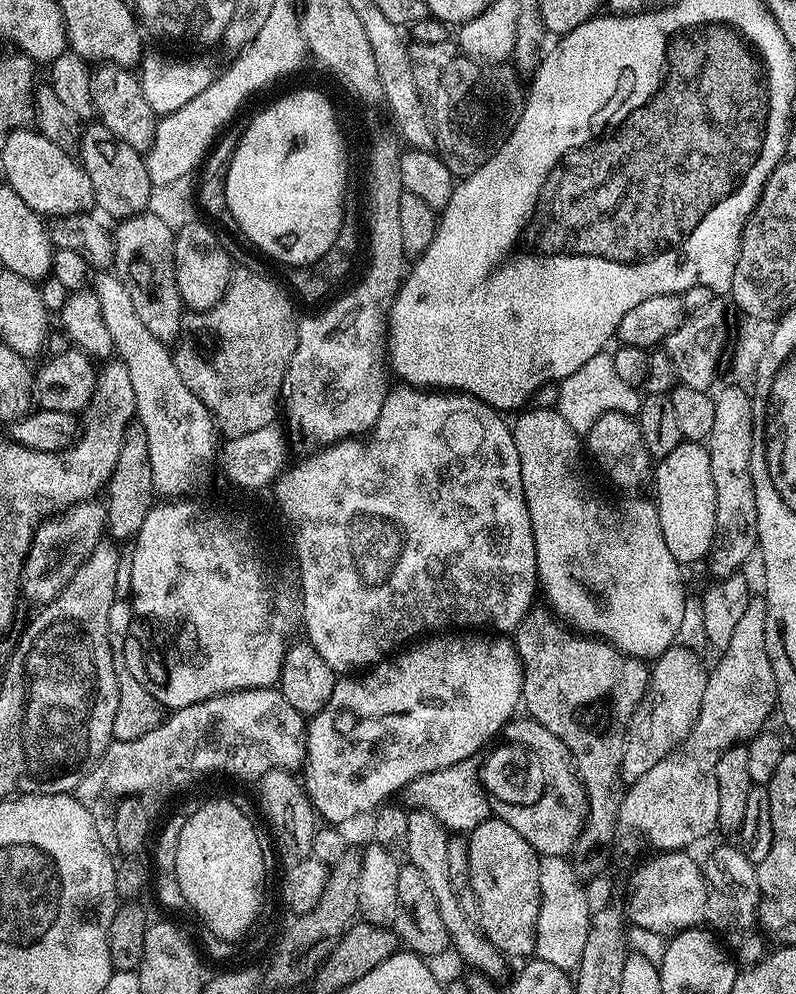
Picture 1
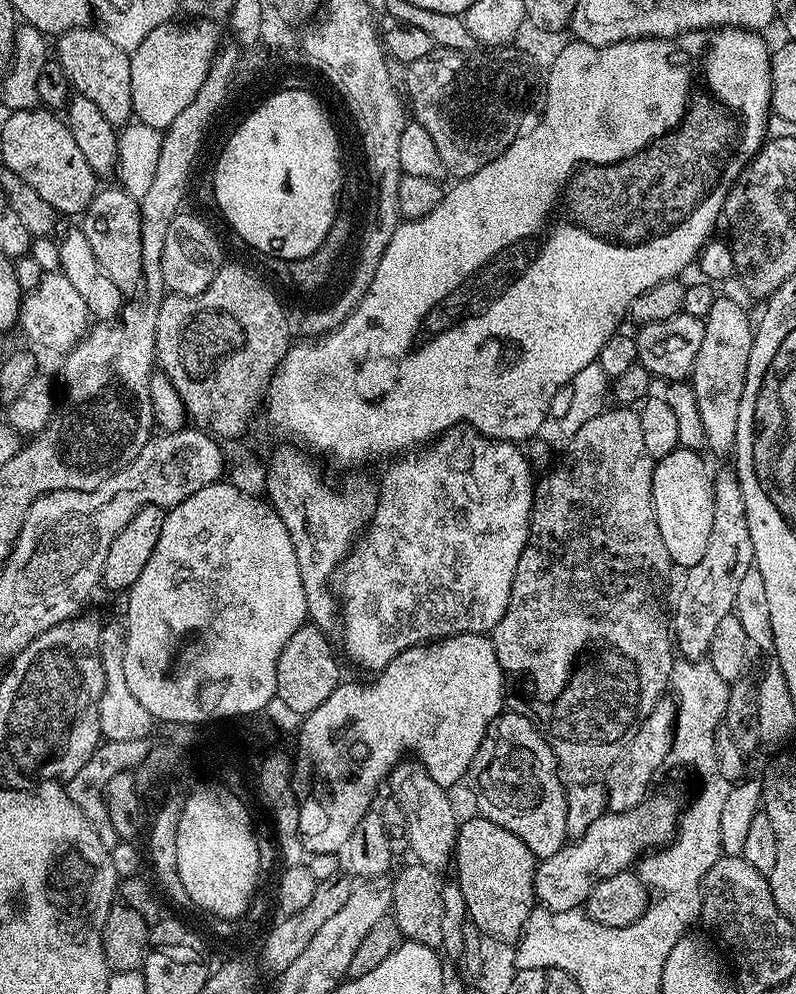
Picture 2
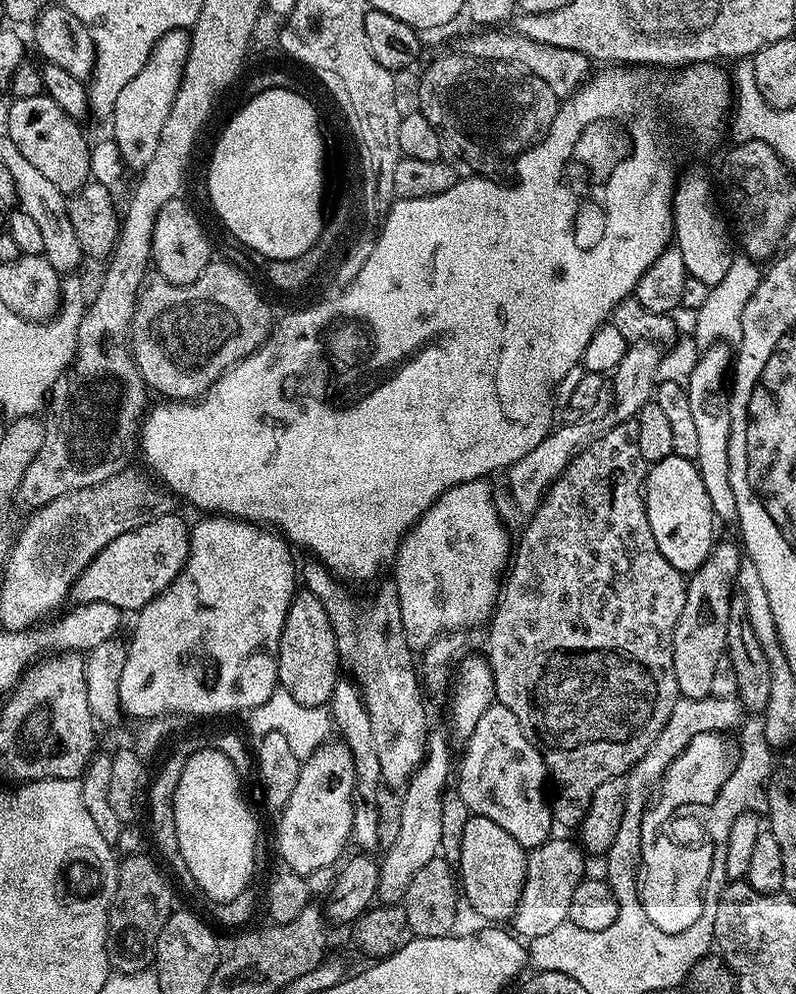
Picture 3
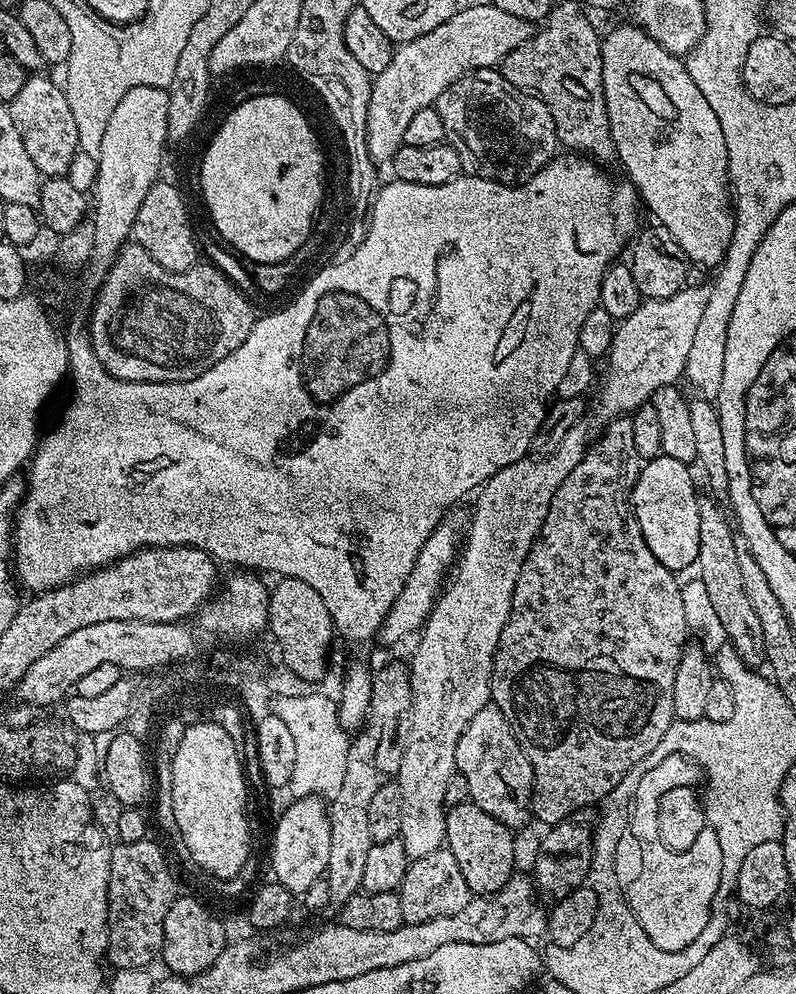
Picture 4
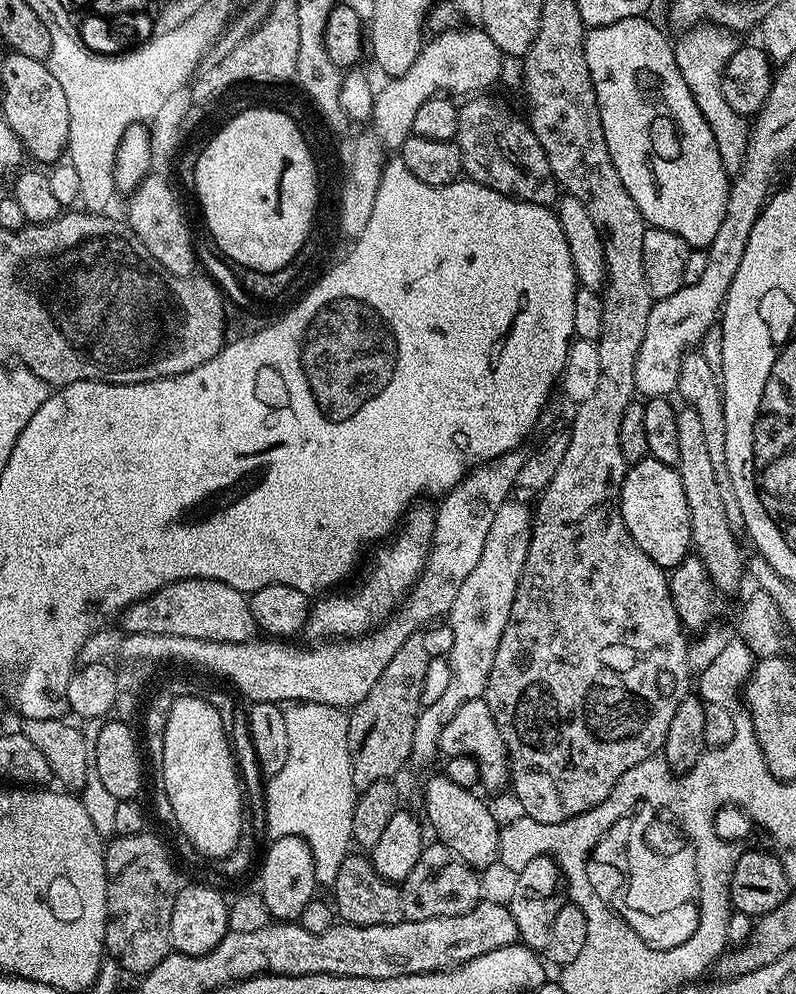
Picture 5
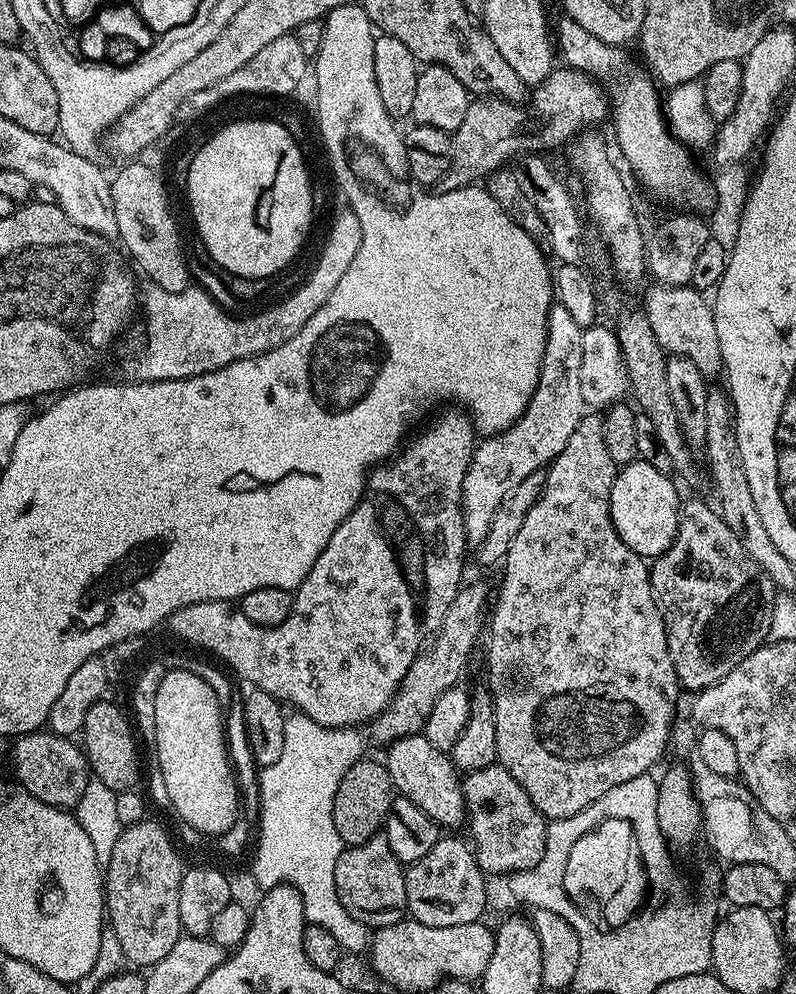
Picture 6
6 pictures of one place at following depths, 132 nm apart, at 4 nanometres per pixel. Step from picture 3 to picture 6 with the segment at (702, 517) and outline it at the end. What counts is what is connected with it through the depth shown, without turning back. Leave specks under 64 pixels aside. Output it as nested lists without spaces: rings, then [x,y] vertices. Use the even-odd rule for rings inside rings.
[[[644,458],[623,465],[617,471],[616,481],[610,490],[612,521],[622,542],[626,542],[630,550],[642,557],[655,558],[662,555],[676,537],[682,496],[676,493],[672,478],[669,473],[654,470],[652,463]]]

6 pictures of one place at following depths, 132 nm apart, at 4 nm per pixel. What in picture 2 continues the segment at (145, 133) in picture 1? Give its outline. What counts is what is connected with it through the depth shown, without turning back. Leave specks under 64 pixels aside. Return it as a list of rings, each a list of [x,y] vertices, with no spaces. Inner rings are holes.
[[[89,26],[72,28],[69,32],[60,33],[54,44],[54,60],[62,66],[69,85],[79,95],[90,98],[90,102],[98,105],[98,110],[102,110],[106,122],[114,126],[124,126],[133,119],[130,98],[130,55],[114,46],[114,42],[106,38],[103,30]]]

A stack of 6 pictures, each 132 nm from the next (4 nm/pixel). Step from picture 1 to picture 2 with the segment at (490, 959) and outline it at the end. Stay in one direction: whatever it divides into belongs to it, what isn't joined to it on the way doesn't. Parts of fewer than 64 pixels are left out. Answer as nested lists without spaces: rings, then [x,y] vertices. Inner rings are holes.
[[[405,758],[392,769],[390,785],[392,784],[391,799],[402,806],[402,814],[406,814],[406,834],[408,835],[408,852],[419,863],[437,870],[451,865],[456,849],[456,808],[452,805],[449,789],[438,786],[434,778],[415,758]]]

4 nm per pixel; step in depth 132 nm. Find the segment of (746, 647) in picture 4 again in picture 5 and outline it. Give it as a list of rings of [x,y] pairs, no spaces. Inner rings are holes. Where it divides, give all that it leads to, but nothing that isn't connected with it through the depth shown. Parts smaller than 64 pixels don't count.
[[[684,406],[677,411],[676,417],[678,418],[678,462],[674,467],[676,473],[682,478],[682,490],[686,490],[686,506],[690,506],[692,548],[695,555],[699,556],[700,561],[706,566],[717,593],[736,592],[740,588],[740,583],[746,580],[746,556],[745,553],[740,553],[741,541],[730,530],[729,519],[726,518],[725,507],[718,491],[718,478],[714,475],[714,466],[706,447],[706,438],[703,434],[698,414],[694,414],[692,408]]]

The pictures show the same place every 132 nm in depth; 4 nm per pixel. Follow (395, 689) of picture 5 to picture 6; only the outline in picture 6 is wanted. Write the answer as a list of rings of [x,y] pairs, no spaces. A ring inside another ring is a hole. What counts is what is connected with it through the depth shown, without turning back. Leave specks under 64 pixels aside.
[[[472,584],[469,588],[468,585],[461,587],[454,602],[450,602],[450,610],[446,610],[442,626],[417,656],[410,670],[406,670],[406,678],[402,678],[392,701],[370,722],[372,736],[381,746],[423,733],[426,718],[430,718],[430,710],[434,710],[434,702],[438,702],[438,698],[447,688],[455,688],[461,683],[460,675],[468,664],[468,655],[476,644],[476,638],[482,634],[480,615],[484,612],[484,603],[487,600],[489,603],[490,592],[488,596],[487,586]]]

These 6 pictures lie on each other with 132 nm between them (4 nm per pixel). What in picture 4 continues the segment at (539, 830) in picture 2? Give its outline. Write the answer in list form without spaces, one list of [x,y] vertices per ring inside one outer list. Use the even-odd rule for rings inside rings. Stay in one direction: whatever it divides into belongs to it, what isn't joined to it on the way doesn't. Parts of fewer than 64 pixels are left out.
[[[496,704],[482,706],[470,718],[470,726],[462,730],[456,751],[456,771],[466,778],[468,800],[486,810],[490,818],[498,818],[498,822],[513,830],[526,827],[528,820],[533,819],[532,767],[522,746],[518,746],[518,738],[514,738],[510,722],[506,722]]]

